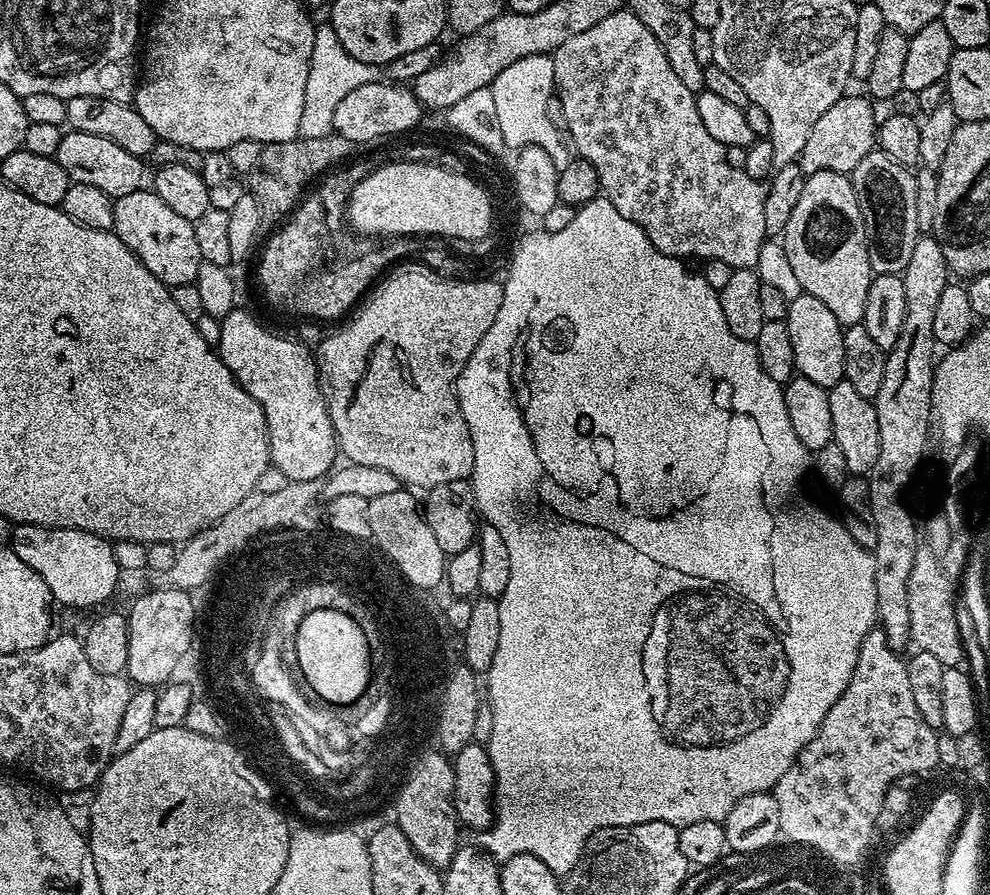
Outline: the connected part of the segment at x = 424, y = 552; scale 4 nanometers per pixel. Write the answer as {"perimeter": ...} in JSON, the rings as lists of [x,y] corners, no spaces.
{"perimeter":[[[401,490],[369,500],[370,530],[376,531],[380,544],[384,544],[386,554],[394,557],[398,570],[415,589],[441,587],[444,584],[446,557],[442,546],[438,546],[438,542],[434,539],[430,526],[424,521],[421,505],[411,495],[415,496],[411,491]]]}

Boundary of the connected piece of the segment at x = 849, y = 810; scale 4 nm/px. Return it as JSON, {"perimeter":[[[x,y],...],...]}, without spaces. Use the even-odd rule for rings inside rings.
{"perimeter":[[[874,626],[866,634],[866,638],[862,638],[862,646],[858,650],[858,662],[854,666],[854,674],[852,680],[846,686],[846,690],[838,698],[838,702],[834,702],[834,706],[830,706],[830,710],[826,714],[826,718],[822,718],[822,722],[818,726],[818,730],[814,734],[814,738],[810,738],[810,742],[806,742],[806,746],[797,754],[795,762],[790,766],[790,770],[786,770],[786,774],[782,774],[782,778],[778,778],[775,790],[779,793],[781,809],[780,816],[783,817],[784,828],[791,833],[792,837],[797,840],[804,840],[808,843],[818,844],[820,848],[824,848],[825,852],[830,852],[832,856],[836,856],[837,860],[855,860],[860,855],[861,848],[868,838],[869,828],[872,828],[873,817],[876,816],[877,809],[880,808],[881,800],[888,800],[890,794],[888,791],[892,788],[892,783],[897,780],[903,781],[904,777],[904,728],[922,728],[922,714],[918,714],[918,706],[914,703],[914,693],[910,690],[910,674],[908,673],[908,665],[902,659],[901,653],[890,646],[890,642],[886,642],[886,634],[884,629]]]}

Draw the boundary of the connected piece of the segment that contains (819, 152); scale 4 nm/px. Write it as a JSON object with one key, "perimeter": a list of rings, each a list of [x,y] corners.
{"perimeter":[[[846,94],[834,106],[830,106],[814,124],[806,140],[806,146],[800,151],[799,165],[805,175],[812,175],[822,169],[830,169],[844,175],[851,174],[862,158],[872,152],[878,142],[878,115],[873,101],[866,97]]]}

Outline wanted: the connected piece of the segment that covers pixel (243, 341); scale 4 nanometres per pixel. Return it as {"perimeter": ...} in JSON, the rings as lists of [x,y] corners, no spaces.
{"perimeter":[[[237,306],[220,320],[218,351],[222,362],[226,362],[230,374],[234,374],[246,394],[262,406],[268,427],[271,467],[282,470],[289,481],[316,482],[327,477],[337,463],[338,445],[320,392],[313,349],[267,332],[243,306]]]}

